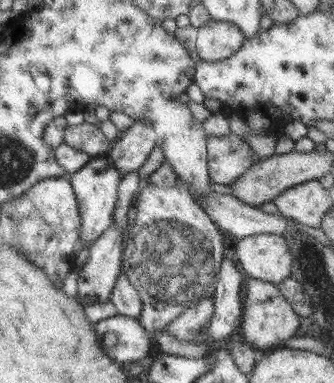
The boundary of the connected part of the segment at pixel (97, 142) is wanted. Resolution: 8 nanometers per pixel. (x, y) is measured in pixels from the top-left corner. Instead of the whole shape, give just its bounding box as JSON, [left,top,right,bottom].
[63,121,111,156]

